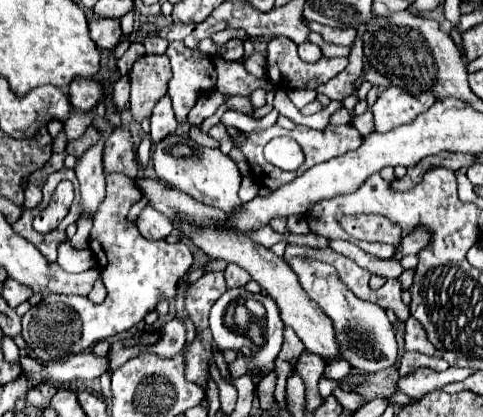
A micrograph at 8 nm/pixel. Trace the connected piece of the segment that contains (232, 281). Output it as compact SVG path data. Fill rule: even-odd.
M227 265L225 279L227 279L227 287L245 287L251 281L249 273L245 273L243 269L237 269L237 265Z

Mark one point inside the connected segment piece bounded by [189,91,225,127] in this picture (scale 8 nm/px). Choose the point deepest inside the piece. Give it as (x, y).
(207, 105)

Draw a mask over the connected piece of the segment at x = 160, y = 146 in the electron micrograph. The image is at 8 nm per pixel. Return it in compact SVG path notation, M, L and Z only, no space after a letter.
M183 133L167 135L163 141L153 145L155 149L151 153L151 161L153 161L153 169L155 169L157 177L161 181L165 181L167 185L183 189L193 199L197 199L205 205L213 205L213 207L229 207L231 205L229 189L233 189L233 207L241 207L241 199L237 195L239 185L241 185L241 173L239 173L235 161L229 155L221 153L219 149L195 145L187 135L185 137L181 137L181 135Z

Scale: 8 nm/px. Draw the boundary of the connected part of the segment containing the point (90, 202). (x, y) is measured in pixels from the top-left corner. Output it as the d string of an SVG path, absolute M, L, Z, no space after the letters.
M101 137L95 145L91 145L83 157L75 165L77 179L81 183L81 207L83 217L93 215L97 211L97 205L105 197L105 171L103 171L103 143Z

